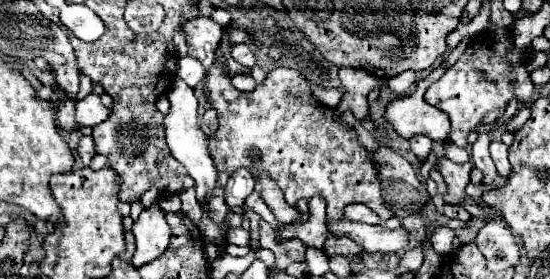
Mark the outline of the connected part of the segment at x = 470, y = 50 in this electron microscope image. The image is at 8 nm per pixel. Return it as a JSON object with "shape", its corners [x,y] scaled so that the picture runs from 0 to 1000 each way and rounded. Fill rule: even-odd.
{"shape":[[[905,97],[898,111],[884,111],[862,133],[862,147],[847,168],[847,183],[840,190],[840,204],[793,290],[775,319],[775,369],[804,391],[807,405],[818,412],[822,434],[822,484],[818,505],[844,527],[847,520],[847,491],[858,470],[869,470],[869,455],[891,455],[902,441],[905,419],[913,419],[916,391],[913,376],[920,376],[931,348],[942,355],[945,369],[960,369],[967,355],[971,333],[971,297],[964,283],[964,262],[956,254],[956,197],[949,197],[942,211],[942,226],[931,240],[924,226],[924,176],[935,176],[935,140],[931,140],[931,111],[924,97]],[[880,247],[887,262],[887,276],[898,297],[884,297],[873,290],[869,254]],[[938,276],[942,305],[935,326],[924,319],[924,297]]]}

